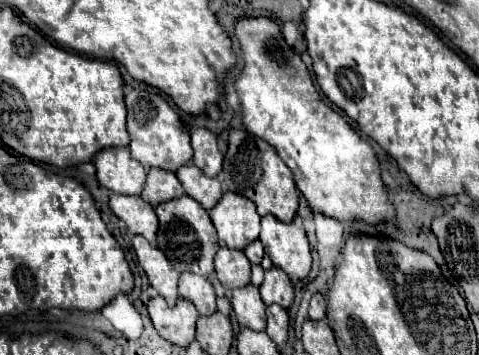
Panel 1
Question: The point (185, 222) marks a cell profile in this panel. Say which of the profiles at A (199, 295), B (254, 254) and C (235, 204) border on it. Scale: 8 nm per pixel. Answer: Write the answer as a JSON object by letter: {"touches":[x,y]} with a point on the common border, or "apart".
{"A":{"touches":[194,273]},"B":"apart","C":{"touches":[214,227]}}

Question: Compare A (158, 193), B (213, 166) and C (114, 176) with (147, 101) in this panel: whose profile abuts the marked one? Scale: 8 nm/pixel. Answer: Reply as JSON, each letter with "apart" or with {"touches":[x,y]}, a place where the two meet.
{"A":{"touches":[161,168]},"B":{"touches":[191,145]},"C":{"touches":[135,159]}}

